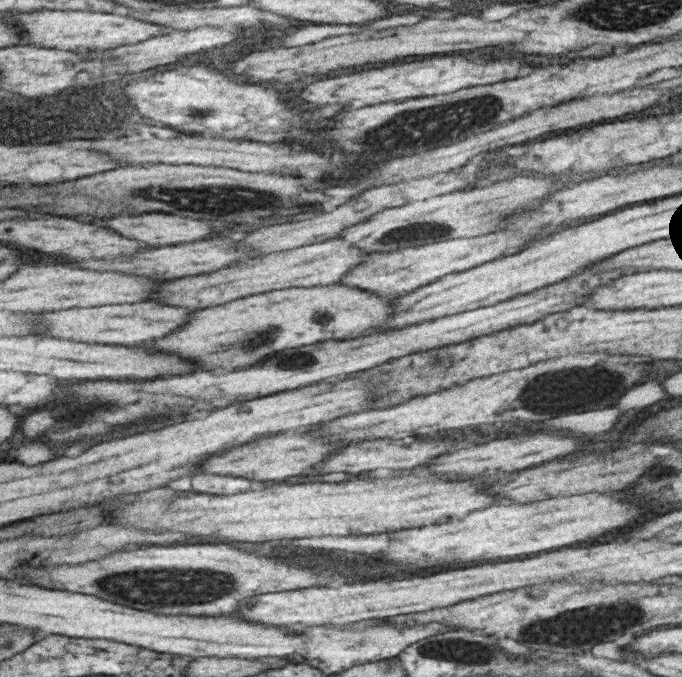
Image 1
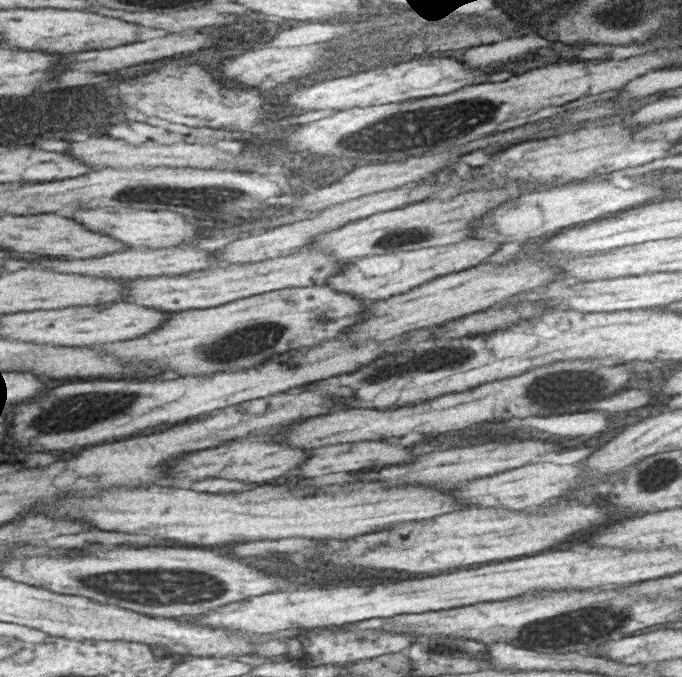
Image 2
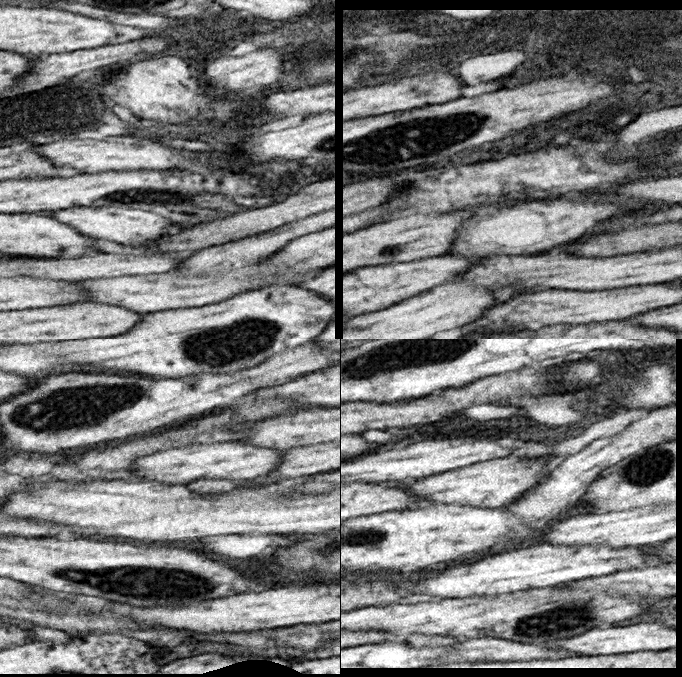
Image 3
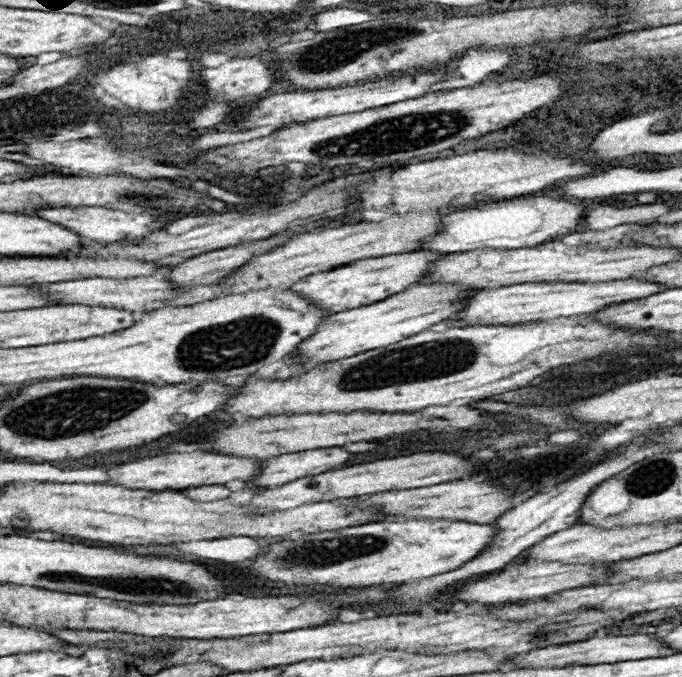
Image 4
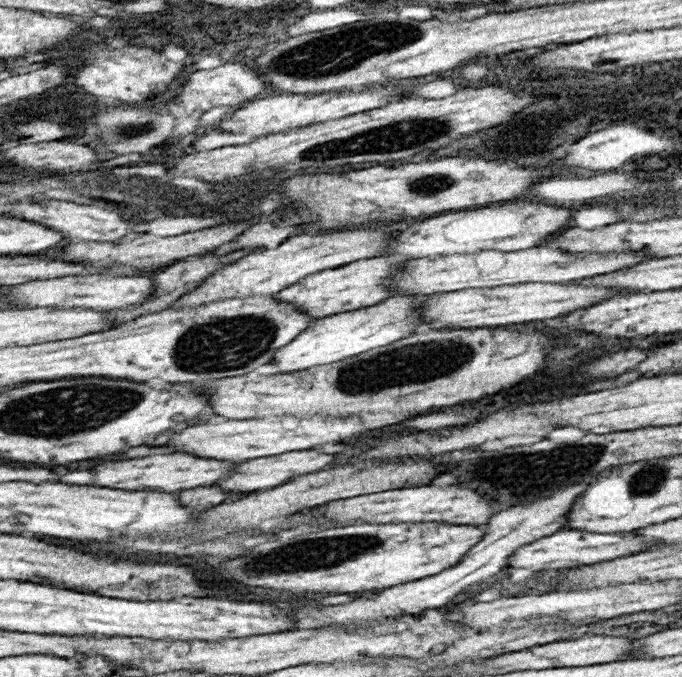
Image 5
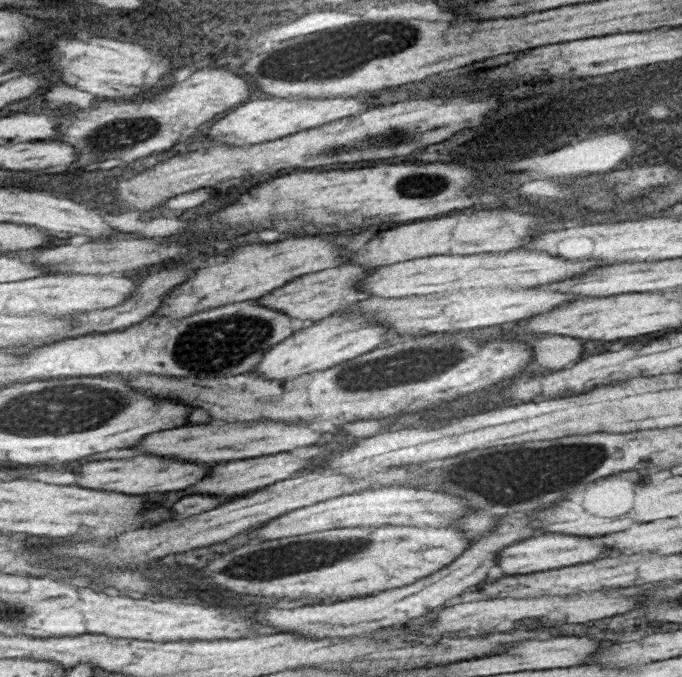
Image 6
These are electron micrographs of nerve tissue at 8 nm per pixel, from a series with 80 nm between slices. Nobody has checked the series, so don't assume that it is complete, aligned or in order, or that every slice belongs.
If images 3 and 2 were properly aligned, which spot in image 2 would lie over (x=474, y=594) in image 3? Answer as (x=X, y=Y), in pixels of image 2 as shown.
(x=480, y=604)

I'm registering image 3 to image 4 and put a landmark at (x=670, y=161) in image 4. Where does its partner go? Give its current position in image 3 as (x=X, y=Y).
(x=671, y=170)

